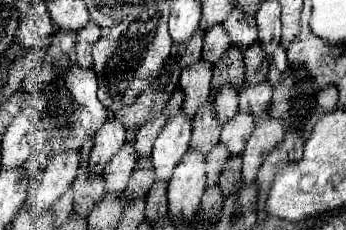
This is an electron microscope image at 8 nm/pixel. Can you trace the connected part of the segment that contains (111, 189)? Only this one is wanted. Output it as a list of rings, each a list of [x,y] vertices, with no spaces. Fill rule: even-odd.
[[[126,143],[120,147],[120,153],[116,153],[116,157],[104,169],[104,183],[106,183],[104,193],[122,195],[126,191],[134,165],[136,165],[136,155],[132,153],[132,143]]]

